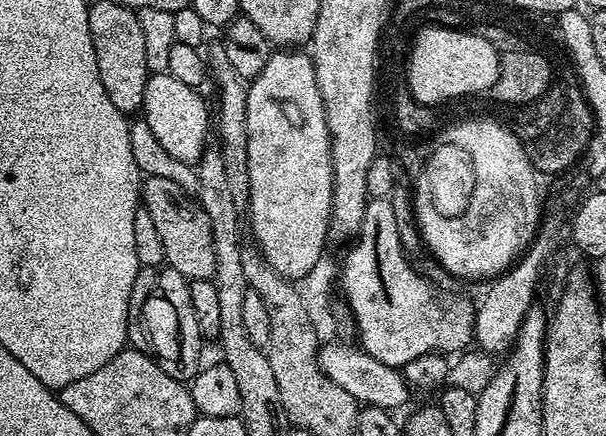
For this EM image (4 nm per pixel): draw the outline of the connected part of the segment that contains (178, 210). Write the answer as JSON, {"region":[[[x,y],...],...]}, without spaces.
{"region":[[[162,177],[144,178],[140,204],[147,215],[151,215],[155,231],[159,231],[159,239],[163,239],[165,265],[179,271],[179,275],[190,281],[210,280],[215,271],[215,243],[207,211],[203,211],[203,207],[190,194],[183,192],[179,183],[171,183],[171,179]]]}

